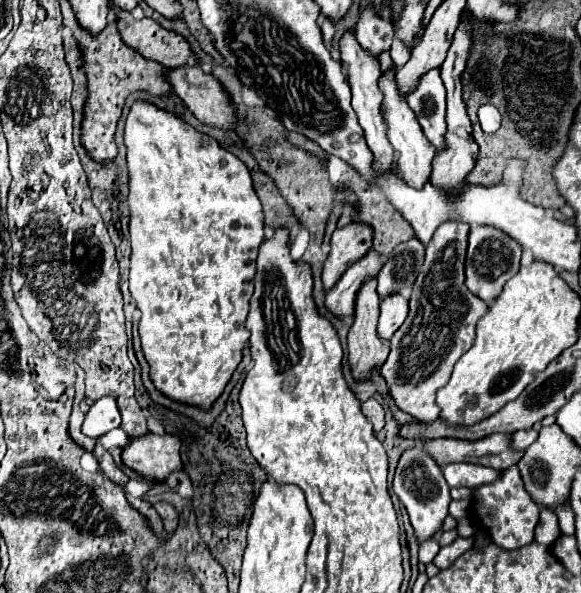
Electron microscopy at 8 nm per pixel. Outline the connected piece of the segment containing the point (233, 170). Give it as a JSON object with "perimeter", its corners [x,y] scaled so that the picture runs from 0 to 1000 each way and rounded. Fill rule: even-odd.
{"perimeter":[[[236,169],[225,179],[222,196],[215,202],[212,233],[215,233],[215,246],[219,246],[219,287],[222,287],[219,341],[222,341],[222,361],[225,361],[222,398],[225,398],[225,415],[229,415],[225,459],[222,459],[222,489],[225,489],[225,499],[236,513],[236,519],[243,523],[239,563],[243,563],[246,597],[250,597],[256,617],[260,617],[260,641],[267,644],[270,658],[277,658],[284,668],[291,668],[305,678],[360,688],[380,668],[387,648],[394,644],[398,631],[411,617],[418,580],[429,573],[429,556],[422,553],[422,541],[425,526],[429,526],[429,503],[435,496],[442,418],[446,418],[446,411],[453,408],[453,398],[456,398],[453,395],[449,341],[439,327],[435,304],[432,304],[432,293],[429,293],[425,280],[408,263],[401,263],[398,256],[380,250],[373,236],[367,236],[363,229],[336,219],[332,212],[325,212],[322,206],[315,206],[312,199],[305,199],[294,189],[284,189],[284,185],[277,185],[263,175],[246,172],[246,169]]]}

